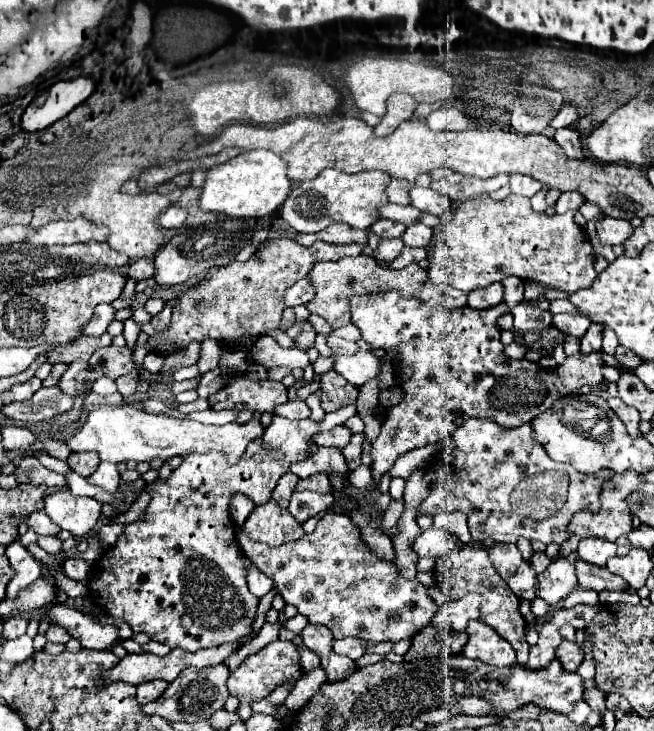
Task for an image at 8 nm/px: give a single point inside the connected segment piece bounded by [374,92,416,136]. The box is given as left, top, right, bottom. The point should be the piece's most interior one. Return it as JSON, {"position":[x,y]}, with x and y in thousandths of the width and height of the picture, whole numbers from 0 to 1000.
{"position":[612,145]}

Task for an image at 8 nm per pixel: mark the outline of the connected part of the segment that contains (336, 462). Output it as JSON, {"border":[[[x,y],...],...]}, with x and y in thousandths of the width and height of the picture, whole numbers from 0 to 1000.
{"border":[[[492,610],[474,627],[446,635],[443,643],[456,648],[456,654],[471,654],[486,646],[520,646],[523,651],[532,651],[532,637],[523,618],[517,613],[492,613]]]}

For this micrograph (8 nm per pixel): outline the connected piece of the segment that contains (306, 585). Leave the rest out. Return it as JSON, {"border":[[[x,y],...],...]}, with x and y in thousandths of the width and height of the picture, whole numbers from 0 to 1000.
{"border":[[[502,700],[486,711],[477,731],[422,750],[391,741],[376,725],[364,725],[364,744],[398,782],[419,793],[422,807],[471,845],[474,854],[498,856],[511,873],[554,873],[569,878],[627,876],[639,862],[661,854],[670,829],[657,807],[639,793],[612,788],[599,769],[578,763],[550,736],[535,706]]]}

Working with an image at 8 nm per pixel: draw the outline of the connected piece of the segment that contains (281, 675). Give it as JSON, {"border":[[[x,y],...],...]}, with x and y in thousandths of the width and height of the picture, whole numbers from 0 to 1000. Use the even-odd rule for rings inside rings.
{"border":[[[422,876],[401,886],[398,892],[379,897],[361,919],[352,922],[349,927],[349,944],[355,952],[361,952],[370,963],[382,963],[382,958],[394,958],[410,952],[422,938],[440,933],[440,930],[456,930],[459,927],[459,895],[446,878],[431,878]]]}

